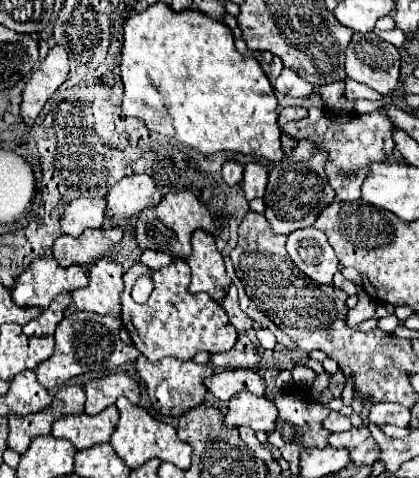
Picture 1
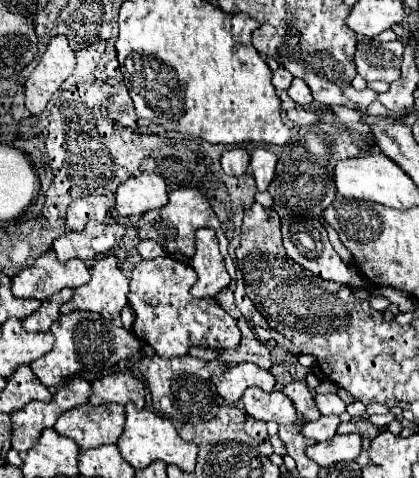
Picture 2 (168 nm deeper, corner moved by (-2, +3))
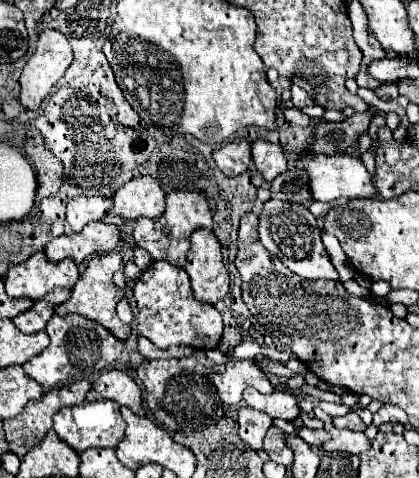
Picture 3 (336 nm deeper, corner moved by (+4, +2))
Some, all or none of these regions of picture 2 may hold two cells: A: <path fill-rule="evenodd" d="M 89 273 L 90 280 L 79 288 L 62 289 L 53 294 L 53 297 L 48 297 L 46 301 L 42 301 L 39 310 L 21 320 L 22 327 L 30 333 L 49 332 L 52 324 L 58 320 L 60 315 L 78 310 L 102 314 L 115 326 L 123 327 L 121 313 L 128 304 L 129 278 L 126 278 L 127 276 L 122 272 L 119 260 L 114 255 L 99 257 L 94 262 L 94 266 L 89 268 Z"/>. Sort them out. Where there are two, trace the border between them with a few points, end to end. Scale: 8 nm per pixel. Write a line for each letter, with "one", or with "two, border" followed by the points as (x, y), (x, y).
A: two, border (73, 289), (71, 297), (59, 308), (61, 314)

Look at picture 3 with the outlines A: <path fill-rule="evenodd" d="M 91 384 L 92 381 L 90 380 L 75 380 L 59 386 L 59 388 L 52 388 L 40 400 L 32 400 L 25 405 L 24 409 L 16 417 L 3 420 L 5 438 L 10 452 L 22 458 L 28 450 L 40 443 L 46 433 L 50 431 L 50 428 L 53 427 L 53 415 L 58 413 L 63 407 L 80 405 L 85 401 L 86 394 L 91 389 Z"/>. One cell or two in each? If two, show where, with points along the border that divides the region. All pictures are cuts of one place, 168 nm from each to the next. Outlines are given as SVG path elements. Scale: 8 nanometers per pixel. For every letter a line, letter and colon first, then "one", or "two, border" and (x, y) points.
A: one

